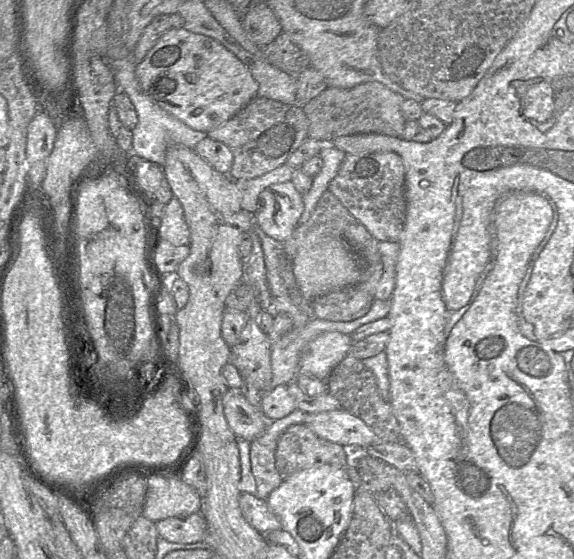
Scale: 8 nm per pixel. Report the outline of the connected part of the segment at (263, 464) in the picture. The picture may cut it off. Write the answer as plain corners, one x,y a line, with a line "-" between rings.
296,408
281,419
270,420
264,434
250,442
251,471
258,497
267,500
269,494
280,485
282,479
275,467
278,440
288,427
304,423
307,415

